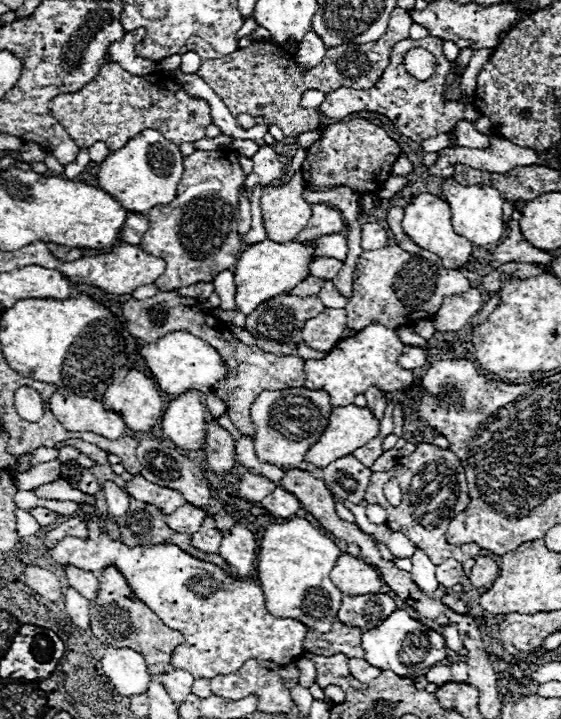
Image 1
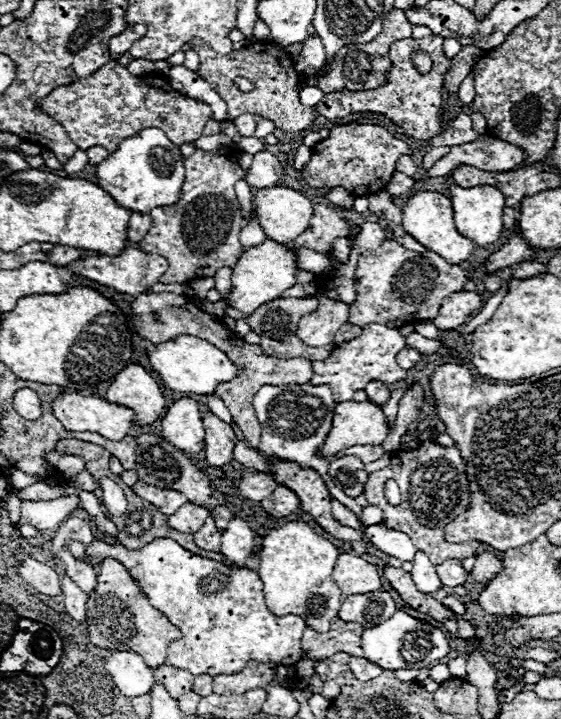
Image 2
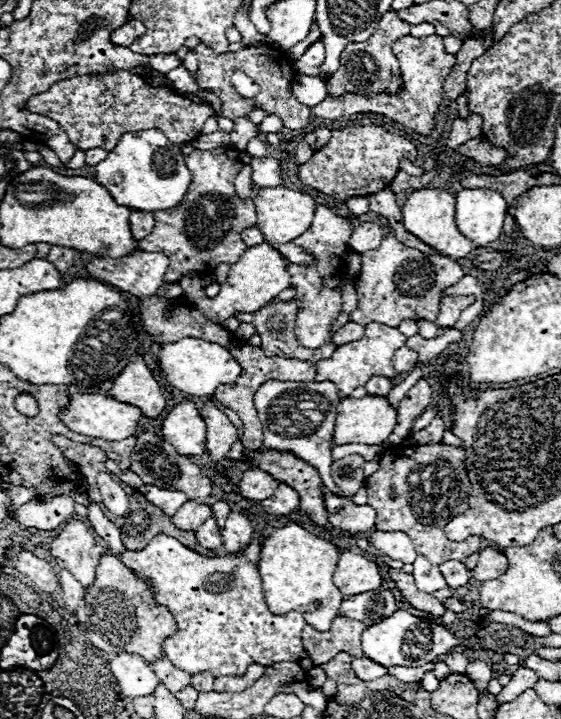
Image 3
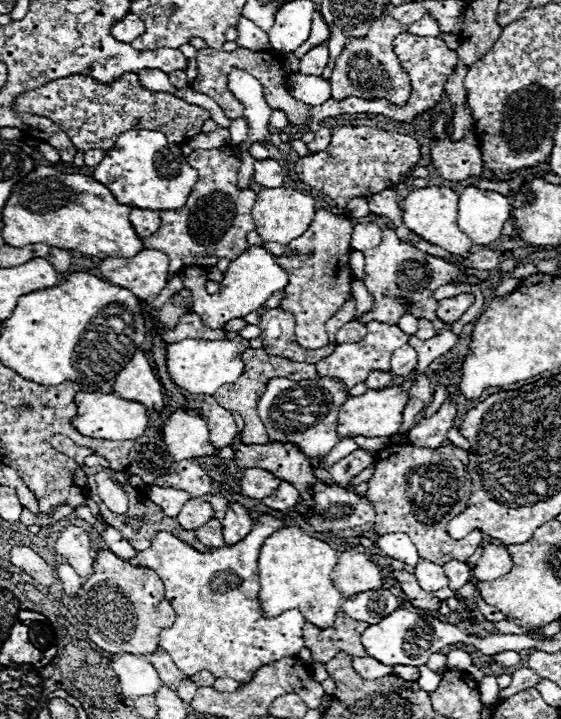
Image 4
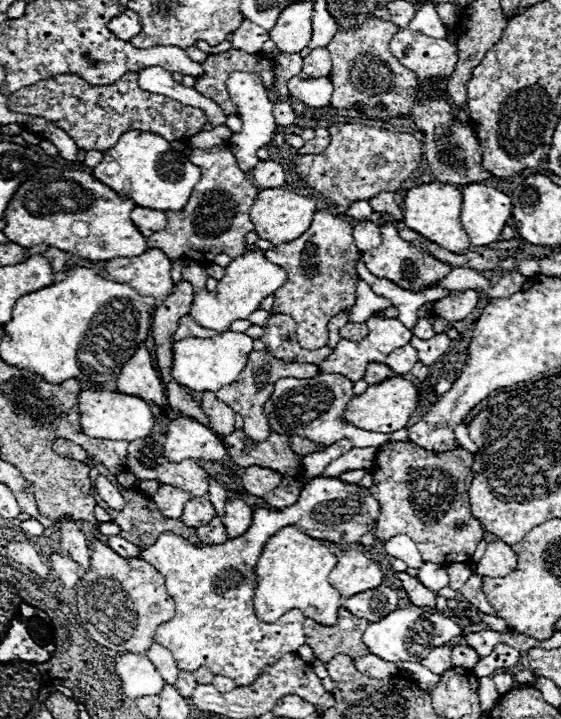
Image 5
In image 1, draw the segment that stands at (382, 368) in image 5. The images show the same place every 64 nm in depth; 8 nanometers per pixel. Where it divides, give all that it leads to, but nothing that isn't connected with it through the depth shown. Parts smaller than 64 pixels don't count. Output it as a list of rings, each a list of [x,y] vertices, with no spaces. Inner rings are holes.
[[[370,388],[366,394],[366,406],[370,412],[374,412],[374,416],[378,420],[384,418],[384,410],[386,410],[386,398],[378,388]]]

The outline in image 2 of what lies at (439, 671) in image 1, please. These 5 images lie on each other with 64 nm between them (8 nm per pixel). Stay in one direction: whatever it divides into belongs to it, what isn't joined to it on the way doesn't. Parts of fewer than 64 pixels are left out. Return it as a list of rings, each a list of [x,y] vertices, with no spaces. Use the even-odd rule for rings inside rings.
[[[434,664],[434,666],[428,670],[428,676],[430,676],[434,682],[438,682],[438,684],[442,684],[444,680],[450,680],[450,678],[452,678],[452,674],[450,674],[450,670],[448,670],[446,664]]]

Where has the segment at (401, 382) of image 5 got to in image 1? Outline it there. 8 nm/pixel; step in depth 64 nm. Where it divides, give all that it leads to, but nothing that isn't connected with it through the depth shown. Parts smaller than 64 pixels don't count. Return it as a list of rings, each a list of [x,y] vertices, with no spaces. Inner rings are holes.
[[[354,404],[334,408],[332,410],[332,416],[328,420],[328,428],[324,430],[324,436],[316,444],[312,444],[312,448],[306,452],[306,462],[310,466],[322,470],[332,460],[338,460],[340,456],[348,456],[356,448],[368,444],[374,436],[378,436],[378,432],[380,432],[380,424],[378,424],[378,420],[372,416],[372,412],[368,408],[358,408]]]

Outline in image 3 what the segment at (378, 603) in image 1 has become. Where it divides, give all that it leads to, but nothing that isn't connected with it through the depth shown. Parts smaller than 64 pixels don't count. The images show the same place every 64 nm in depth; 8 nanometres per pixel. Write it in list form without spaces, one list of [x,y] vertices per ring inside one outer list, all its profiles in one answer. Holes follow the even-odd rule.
[[[372,590],[372,592],[364,592],[364,594],[354,594],[354,596],[348,596],[346,600],[342,600],[342,604],[340,604],[342,616],[364,622],[366,626],[372,626],[372,624],[392,616],[392,612],[396,612],[396,610],[398,610],[398,606],[396,606],[396,600],[390,590]]]

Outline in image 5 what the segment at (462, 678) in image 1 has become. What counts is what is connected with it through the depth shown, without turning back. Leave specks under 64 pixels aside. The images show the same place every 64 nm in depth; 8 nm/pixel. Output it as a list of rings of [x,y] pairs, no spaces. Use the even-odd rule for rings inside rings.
[[[456,646],[452,650],[452,666],[456,668],[474,668],[478,662],[478,654],[470,646]]]

